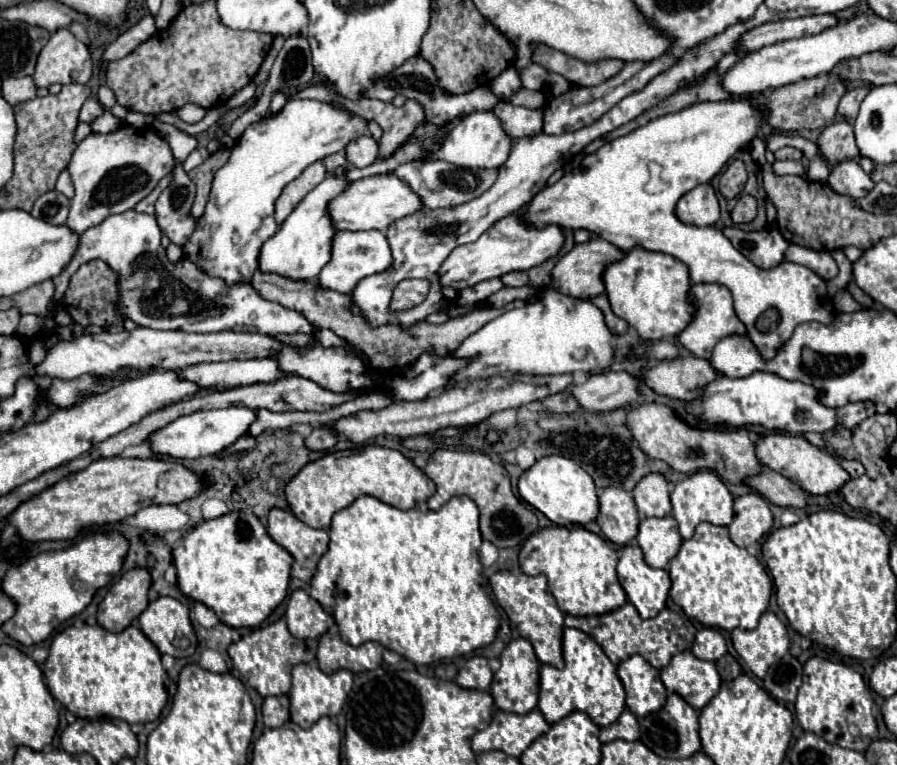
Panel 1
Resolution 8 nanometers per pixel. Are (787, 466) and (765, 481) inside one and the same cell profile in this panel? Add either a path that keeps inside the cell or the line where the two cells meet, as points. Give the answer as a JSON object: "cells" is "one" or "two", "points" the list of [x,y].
{"cells":"two","points":[[764,466],[777,471],[783,477],[787,477],[793,483],[808,491],[810,496]]}

